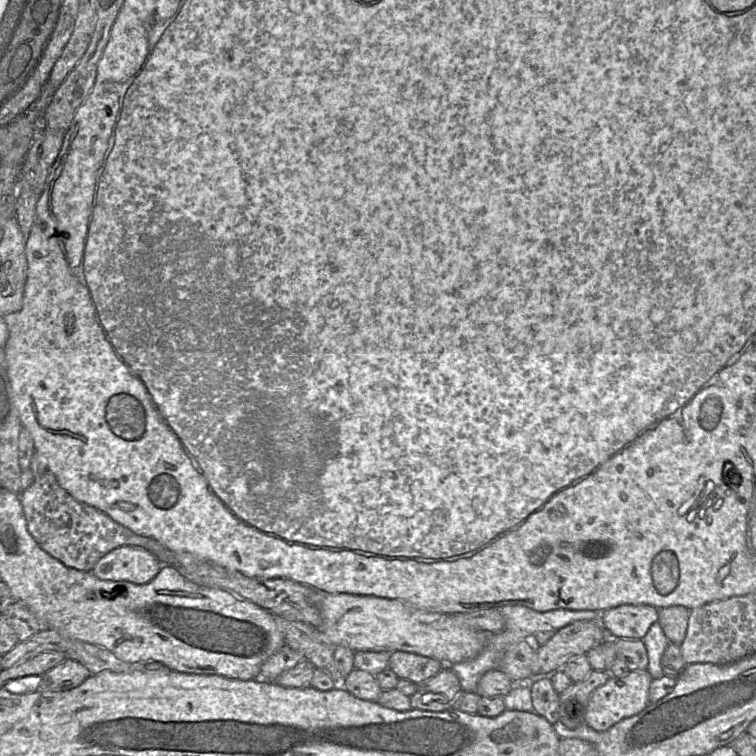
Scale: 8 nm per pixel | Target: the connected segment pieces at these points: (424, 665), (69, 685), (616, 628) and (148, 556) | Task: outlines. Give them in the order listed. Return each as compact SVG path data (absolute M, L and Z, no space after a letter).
M405 651L390 652L389 668L401 679L421 684L439 673L444 666L440 660Z
M67 659L41 676L37 691L63 692L78 687L91 673L79 662Z
M623 604L608 609L601 614L600 623L606 631L606 638L612 639L643 639L650 626L658 621L659 611L651 605Z
M122 546L103 556L91 572L100 580L143 585L158 575L161 566L158 559L146 549Z

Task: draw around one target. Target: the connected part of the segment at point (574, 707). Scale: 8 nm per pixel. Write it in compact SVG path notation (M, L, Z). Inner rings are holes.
M592 669L583 681L573 682L566 691L559 694L559 721L569 729L584 725L590 695L610 677L609 671L595 671Z

